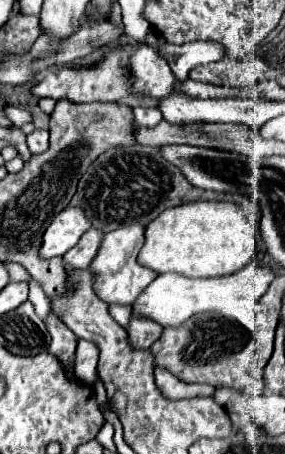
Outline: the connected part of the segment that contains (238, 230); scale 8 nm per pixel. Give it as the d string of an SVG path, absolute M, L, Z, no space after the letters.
M188 202L176 208L164 210L156 220L146 226L146 244L140 250L140 264L162 272L178 272L190 278L228 276L244 268L256 256L256 230L248 224L246 214L232 202Z

